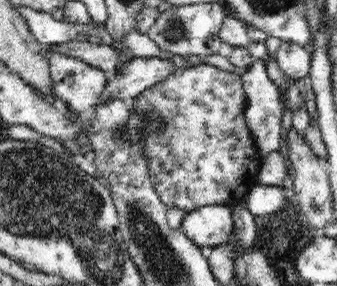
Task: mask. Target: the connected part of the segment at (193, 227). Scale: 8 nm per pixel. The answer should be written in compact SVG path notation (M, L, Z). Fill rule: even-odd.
M229 205L201 206L186 213L180 229L195 245L208 249L220 242L228 242L232 224Z

